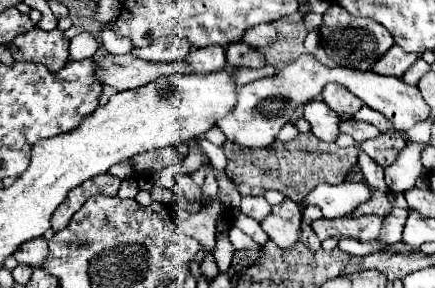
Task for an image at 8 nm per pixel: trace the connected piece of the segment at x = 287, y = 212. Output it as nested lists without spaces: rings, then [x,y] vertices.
[[[291,199],[275,205],[271,215],[261,221],[263,231],[275,241],[279,247],[289,249],[301,239],[301,211],[299,205]]]

